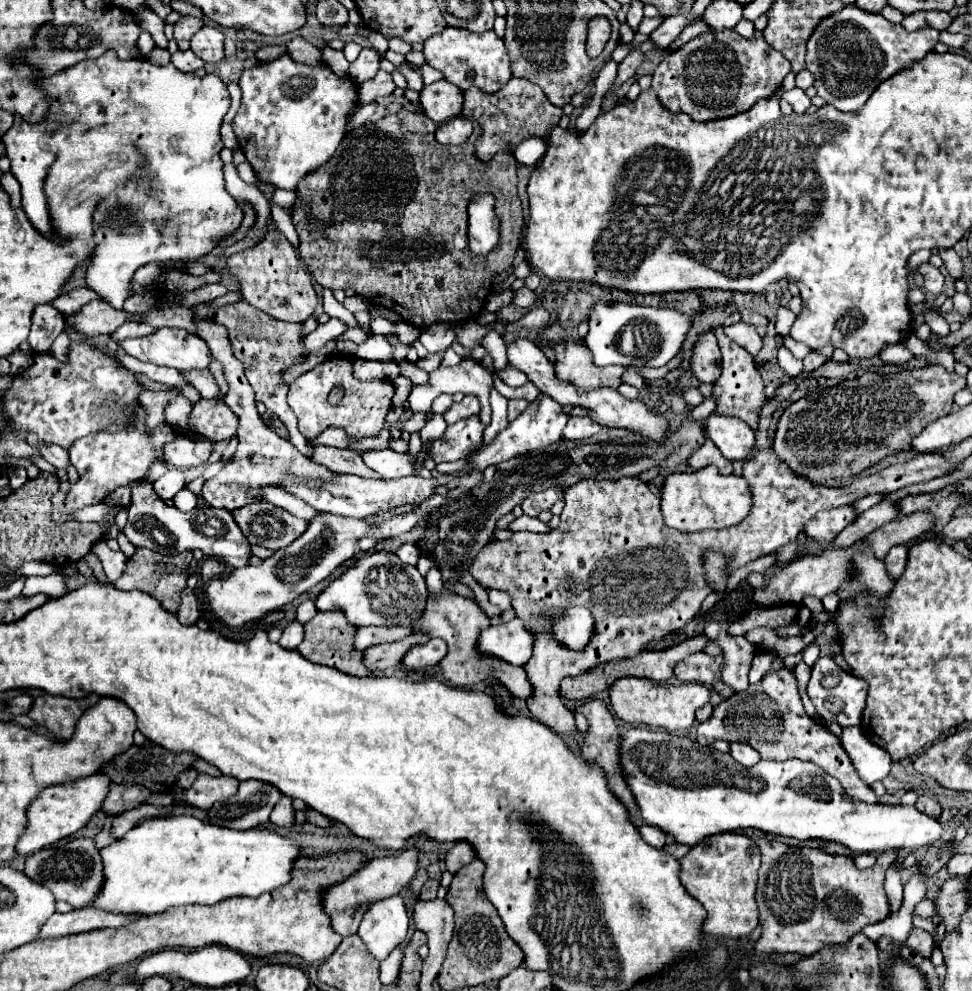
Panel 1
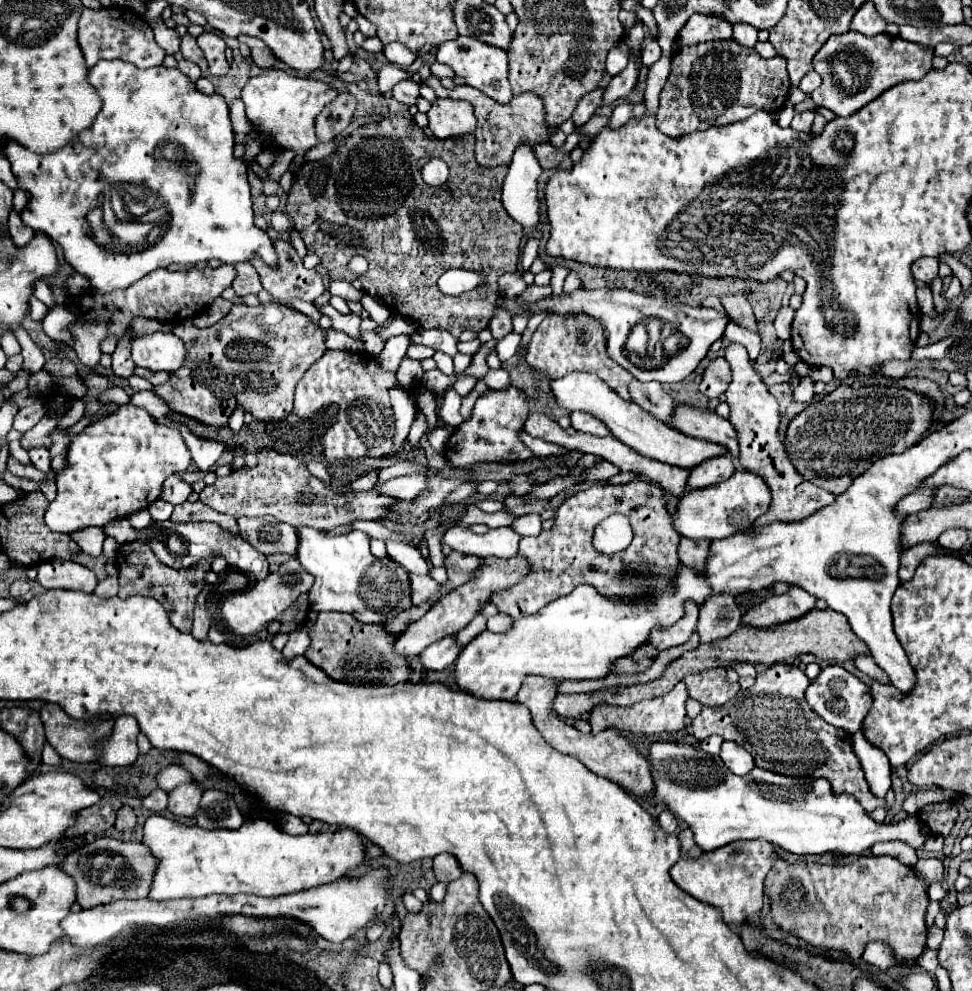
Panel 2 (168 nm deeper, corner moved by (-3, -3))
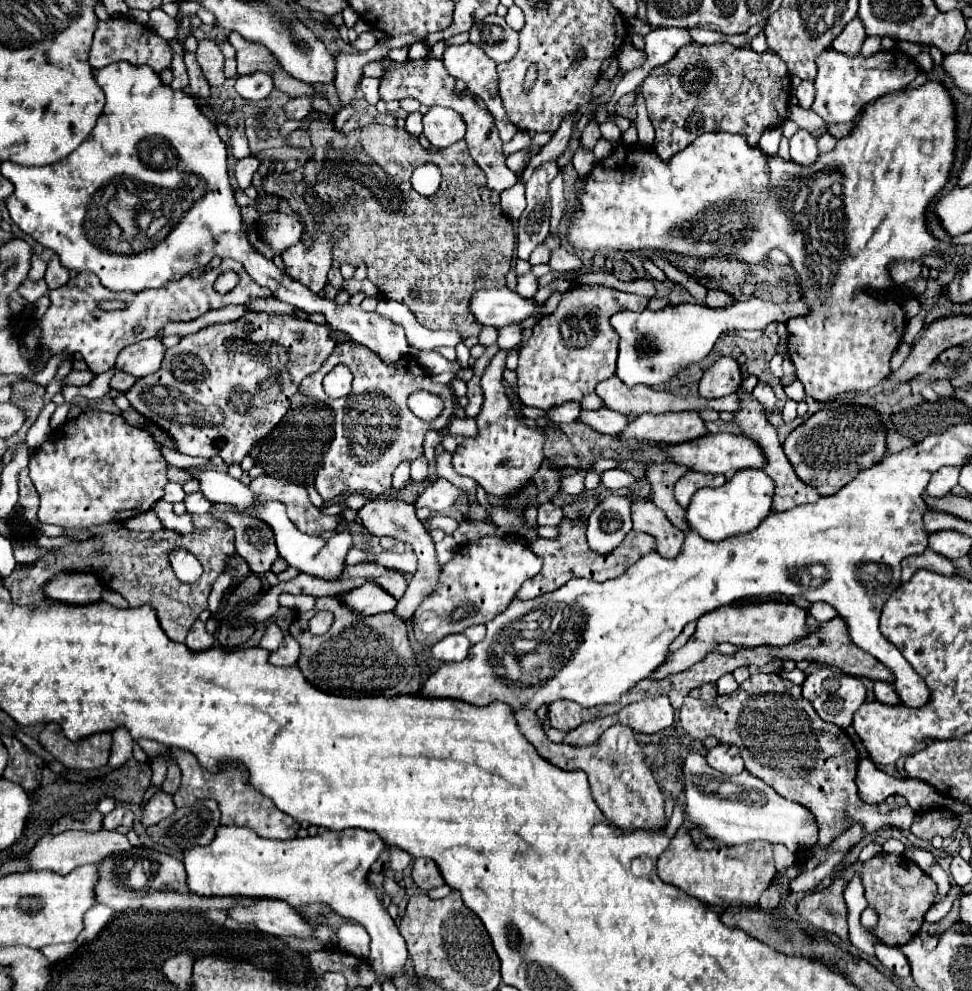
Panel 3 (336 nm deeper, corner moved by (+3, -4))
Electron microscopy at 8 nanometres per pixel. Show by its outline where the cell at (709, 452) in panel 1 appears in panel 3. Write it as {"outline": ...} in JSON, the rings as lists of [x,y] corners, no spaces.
{"outline":[[[685,472],[683,478],[677,480],[675,484],[675,500],[681,508],[687,508],[691,502],[691,496],[699,490],[699,488],[717,488],[725,484],[725,476],[723,474],[703,474],[703,472]]]}

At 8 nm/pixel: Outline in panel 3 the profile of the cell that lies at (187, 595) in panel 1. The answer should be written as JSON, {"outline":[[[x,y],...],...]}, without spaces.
{"outline":[[[197,620],[191,630],[189,630],[189,636],[185,640],[185,646],[193,652],[203,652],[203,650],[209,650],[215,646],[215,636],[211,636],[207,630],[205,630],[205,624],[201,620]]]}

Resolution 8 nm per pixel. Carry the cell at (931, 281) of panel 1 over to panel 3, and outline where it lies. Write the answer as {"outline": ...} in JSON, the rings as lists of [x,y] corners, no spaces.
{"outline":[[[907,260],[907,262],[897,262],[893,268],[889,268],[889,276],[895,284],[905,284],[915,280],[921,274],[921,262],[919,260]]]}

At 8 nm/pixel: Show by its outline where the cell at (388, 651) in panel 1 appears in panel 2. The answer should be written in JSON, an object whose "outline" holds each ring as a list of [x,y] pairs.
{"outline":[[[515,555],[515,557],[511,557],[511,559],[487,557],[487,559],[485,559],[485,567],[479,571],[479,575],[477,575],[473,581],[469,581],[469,583],[453,589],[453,591],[449,591],[449,593],[447,593],[441,601],[437,601],[421,619],[417,619],[415,623],[411,623],[409,629],[407,629],[405,633],[401,633],[401,635],[397,637],[397,641],[393,643],[393,651],[395,651],[397,655],[403,655],[403,657],[417,657],[417,655],[421,655],[421,651],[423,651],[425,647],[429,647],[431,643],[441,641],[441,639],[447,637],[447,635],[455,635],[457,631],[461,631],[461,629],[473,619],[475,613],[479,613],[481,605],[487,603],[489,593],[511,587],[511,585],[517,583],[527,571],[529,571],[527,561],[525,561],[521,555]]]}

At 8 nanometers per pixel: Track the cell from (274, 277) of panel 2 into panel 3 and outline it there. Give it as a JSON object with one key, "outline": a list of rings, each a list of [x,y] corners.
{"outline":[[[319,230],[311,232],[311,240],[311,248],[299,240],[289,250],[285,250],[283,262],[295,280],[313,290],[313,294],[321,294],[327,284],[327,272],[333,266],[335,236],[331,232]]]}

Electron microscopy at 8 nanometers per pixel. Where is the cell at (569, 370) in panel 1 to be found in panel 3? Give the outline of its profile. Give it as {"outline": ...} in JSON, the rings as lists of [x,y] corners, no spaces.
{"outline":[[[581,284],[573,292],[567,292],[557,310],[539,320],[533,328],[531,338],[519,348],[519,368],[517,368],[517,384],[519,384],[519,398],[525,406],[549,410],[553,406],[565,404],[565,402],[581,402],[583,396],[591,394],[595,386],[601,380],[607,380],[615,376],[615,362],[617,362],[617,332],[613,332],[613,326],[609,324],[611,316],[621,310],[633,310],[643,312],[649,304],[649,298],[637,296],[637,294],[623,294],[615,288],[597,286],[597,284]]]}

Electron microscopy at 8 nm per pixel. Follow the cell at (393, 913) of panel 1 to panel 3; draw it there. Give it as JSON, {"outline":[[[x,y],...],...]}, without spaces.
{"outline":[[[347,922],[343,924],[339,930],[337,930],[337,938],[339,938],[339,950],[341,952],[347,952],[355,958],[363,958],[367,960],[369,958],[369,934],[365,932],[365,928],[361,928],[359,924],[353,924],[353,922]]]}

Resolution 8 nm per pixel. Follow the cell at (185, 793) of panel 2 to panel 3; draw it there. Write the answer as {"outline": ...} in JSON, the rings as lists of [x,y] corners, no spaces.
{"outline":[[[159,790],[157,794],[153,794],[153,796],[147,800],[147,804],[145,804],[145,808],[143,808],[141,824],[143,824],[143,826],[153,826],[153,824],[169,818],[173,812],[175,812],[173,798],[171,798],[169,794],[165,794],[165,792]]]}

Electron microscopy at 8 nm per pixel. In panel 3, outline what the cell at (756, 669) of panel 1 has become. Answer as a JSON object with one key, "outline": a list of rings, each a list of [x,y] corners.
{"outline":[[[725,674],[715,686],[717,686],[717,694],[719,694],[719,696],[725,696],[725,694],[735,692],[735,690],[739,688],[739,684],[737,684],[735,678],[733,678],[733,674]]]}

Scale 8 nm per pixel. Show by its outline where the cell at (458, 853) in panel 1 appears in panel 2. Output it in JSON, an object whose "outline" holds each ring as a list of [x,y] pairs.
{"outline":[[[441,853],[433,859],[433,871],[435,871],[435,877],[441,881],[441,883],[451,883],[455,879],[461,877],[463,869],[461,865],[455,861],[453,855],[449,853]]]}

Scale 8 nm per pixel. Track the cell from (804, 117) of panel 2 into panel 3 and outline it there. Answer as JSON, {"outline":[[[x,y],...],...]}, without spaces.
{"outline":[[[799,130],[793,138],[791,138],[791,160],[803,166],[811,166],[815,164],[817,156],[819,156],[819,148],[815,144],[815,138],[807,132],[807,130]]]}

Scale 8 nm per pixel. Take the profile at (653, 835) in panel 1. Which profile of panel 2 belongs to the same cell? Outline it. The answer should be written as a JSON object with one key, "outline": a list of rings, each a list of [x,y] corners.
{"outline":[[[663,811],[663,813],[657,817],[657,823],[659,823],[659,827],[661,827],[665,833],[677,831],[677,819],[675,819],[669,811]]]}

